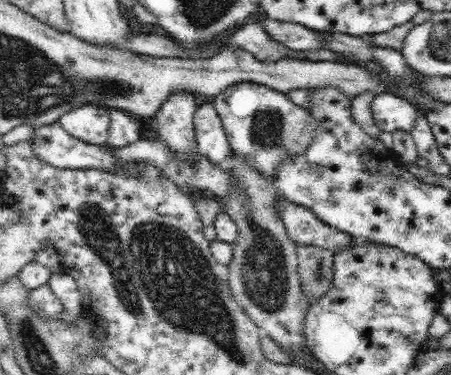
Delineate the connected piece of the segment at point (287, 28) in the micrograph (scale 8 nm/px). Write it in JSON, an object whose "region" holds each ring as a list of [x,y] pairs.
{"region":[[[270,18],[260,22],[264,33],[272,40],[286,45],[292,50],[318,50],[324,48],[324,33],[309,29],[306,25],[296,22],[284,22]]]}

